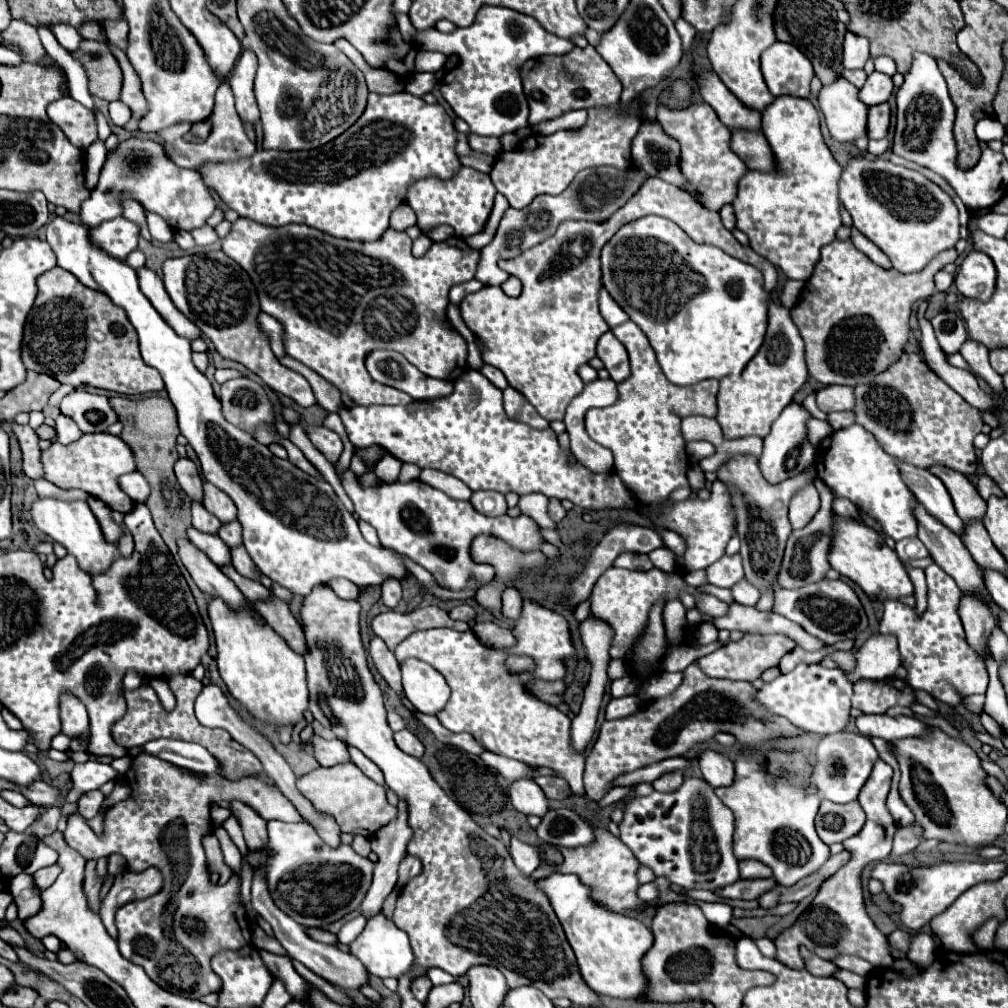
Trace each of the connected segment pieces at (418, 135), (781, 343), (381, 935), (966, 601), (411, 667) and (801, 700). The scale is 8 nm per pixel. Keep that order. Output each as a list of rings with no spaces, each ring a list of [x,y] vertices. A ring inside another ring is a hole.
[[[408,92],[390,96],[370,94],[368,106],[360,120],[322,148],[306,152],[258,148],[244,160],[202,164],[198,168],[198,174],[202,174],[204,184],[210,190],[218,192],[228,208],[254,222],[266,226],[286,226],[296,222],[318,228],[336,238],[370,242],[378,240],[386,232],[392,210],[406,200],[406,190],[412,182],[426,176],[438,176],[444,180],[454,176],[454,172],[460,168],[454,146],[454,124],[440,104],[426,104],[422,98]]]
[[[770,300],[768,306],[770,314],[764,344],[738,378],[726,376],[724,380],[720,380],[718,422],[724,436],[730,440],[744,436],[768,436],[772,422],[792,402],[792,396],[802,388],[808,378],[804,362],[804,342],[798,334],[796,324],[790,320],[788,310],[778,306],[774,300]]]
[[[376,914],[368,920],[362,934],[350,944],[350,954],[354,954],[370,974],[376,974],[380,978],[388,978],[388,976],[398,978],[412,966],[414,960],[408,936],[400,928],[396,928],[394,922],[388,920],[384,914]]]
[[[964,596],[958,604],[958,614],[966,630],[966,638],[972,648],[982,656],[982,648],[988,646],[988,634],[996,626],[992,608],[980,600],[980,596]]]
[[[412,658],[404,660],[404,664],[400,664],[400,670],[406,698],[414,704],[418,712],[436,714],[444,708],[450,698],[450,688],[444,676],[436,672],[436,668]]]
[[[798,664],[792,672],[780,674],[756,692],[756,702],[760,702],[768,712],[784,716],[798,728],[816,734],[834,734],[844,730],[850,720],[850,698],[852,684],[848,684],[844,672],[824,668],[822,664]]]

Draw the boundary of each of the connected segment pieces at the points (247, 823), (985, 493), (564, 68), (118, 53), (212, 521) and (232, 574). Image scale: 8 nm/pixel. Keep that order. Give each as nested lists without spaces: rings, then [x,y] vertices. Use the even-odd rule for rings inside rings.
[[[232,800],[230,802],[230,812],[234,814],[234,818],[238,818],[248,848],[252,852],[264,850],[266,848],[266,842],[268,842],[266,820],[254,808],[250,808],[248,804],[238,802],[238,800]]]
[[[982,476],[980,480],[978,480],[978,494],[984,498],[984,500],[988,500],[990,496],[998,496],[998,498],[1002,498],[1004,496],[1004,492],[1000,492],[1000,488],[992,482],[992,478],[988,478],[988,476]]]
[[[592,46],[574,48],[564,56],[542,56],[532,58],[520,66],[520,78],[524,84],[524,94],[530,102],[530,126],[562,116],[570,110],[592,108],[592,106],[616,106],[622,94],[622,84],[612,72],[612,68],[596,54]],[[546,76],[558,76],[560,86],[550,90],[546,86]]]
[[[106,40],[106,46],[110,48],[110,52],[114,54],[114,58],[118,60],[120,68],[122,68],[122,92],[120,92],[120,100],[132,110],[132,118],[130,122],[124,126],[124,130],[128,132],[134,132],[136,126],[138,126],[138,118],[146,112],[146,102],[144,102],[144,94],[140,90],[140,80],[132,68],[132,64],[128,62],[126,54],[118,48],[114,48],[114,44],[108,44]]]
[[[192,500],[192,526],[198,528],[200,532],[208,532],[208,534],[216,534],[220,530],[220,520],[216,520],[216,516],[212,516],[202,502]]]
[[[228,564],[228,568],[220,568],[220,570],[238,586],[238,590],[240,590],[250,602],[254,602],[254,600],[264,600],[264,598],[270,596],[270,590],[268,590],[268,588],[264,588],[258,580],[250,580],[250,578],[240,576],[230,564]]]

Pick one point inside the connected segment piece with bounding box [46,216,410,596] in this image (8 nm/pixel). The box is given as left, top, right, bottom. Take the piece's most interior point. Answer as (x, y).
(296, 530)

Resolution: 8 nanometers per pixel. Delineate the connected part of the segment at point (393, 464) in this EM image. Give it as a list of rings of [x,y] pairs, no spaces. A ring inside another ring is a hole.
[[[386,453],[374,467],[374,472],[380,480],[384,480],[384,482],[394,482],[399,476],[401,467],[402,462],[400,460]]]

